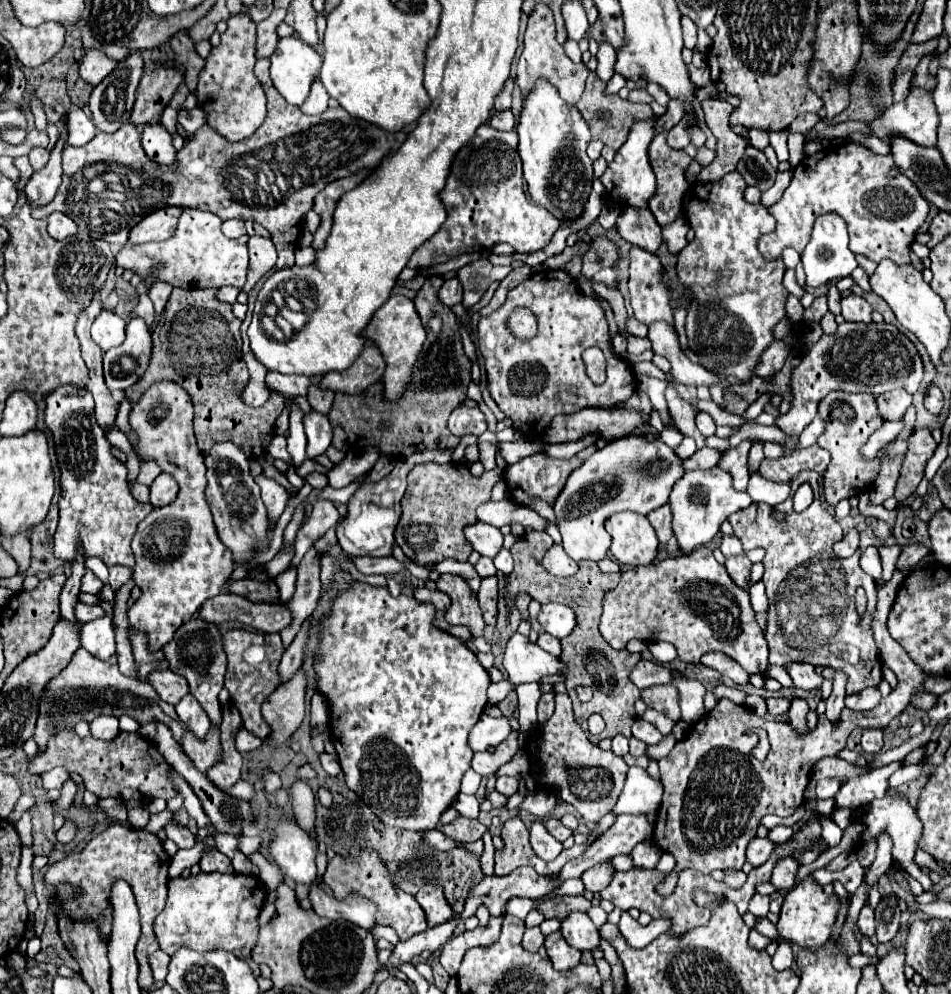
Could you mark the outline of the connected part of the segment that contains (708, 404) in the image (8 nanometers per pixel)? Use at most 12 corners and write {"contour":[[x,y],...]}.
{"contour":[[698,401],[696,409],[709,413],[717,426],[741,427],[742,415],[730,414],[713,401]]}

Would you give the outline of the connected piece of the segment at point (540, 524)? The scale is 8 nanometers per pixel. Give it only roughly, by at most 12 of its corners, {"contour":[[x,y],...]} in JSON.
{"contour":[[488,501],[478,519],[494,527],[520,523],[546,531],[548,521],[512,501]]}

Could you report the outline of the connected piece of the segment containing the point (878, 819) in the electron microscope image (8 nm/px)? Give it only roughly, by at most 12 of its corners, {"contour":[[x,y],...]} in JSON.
{"contour":[[902,795],[874,799],[858,817],[862,841],[888,831],[900,865],[932,887],[914,863],[922,825]]}

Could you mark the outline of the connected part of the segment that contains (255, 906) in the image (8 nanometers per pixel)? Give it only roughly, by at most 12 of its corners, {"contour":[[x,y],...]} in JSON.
{"contour":[[252,875],[168,883],[160,949],[248,959],[266,893]]}

